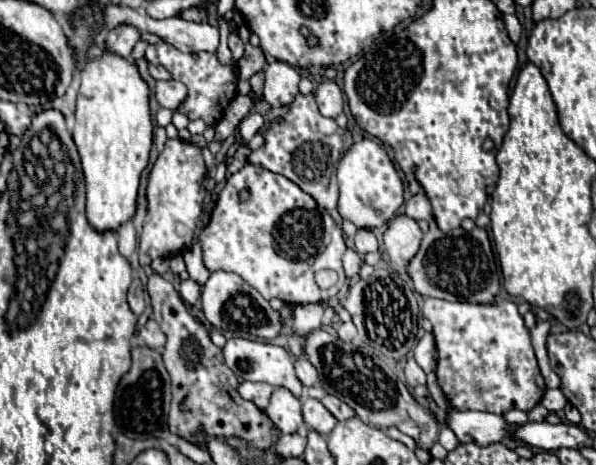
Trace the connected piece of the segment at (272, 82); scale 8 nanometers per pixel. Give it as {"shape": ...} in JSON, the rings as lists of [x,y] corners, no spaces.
{"shape":[[[271,62],[265,70],[265,92],[263,98],[271,108],[283,108],[297,96],[297,84],[301,76],[287,62]]]}

